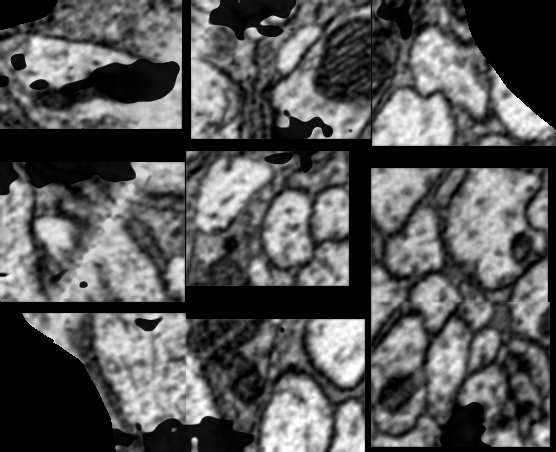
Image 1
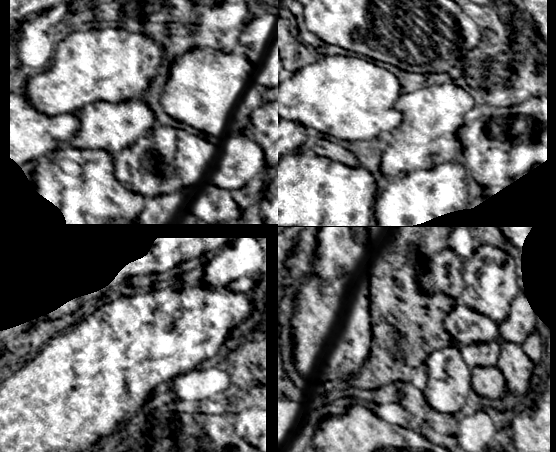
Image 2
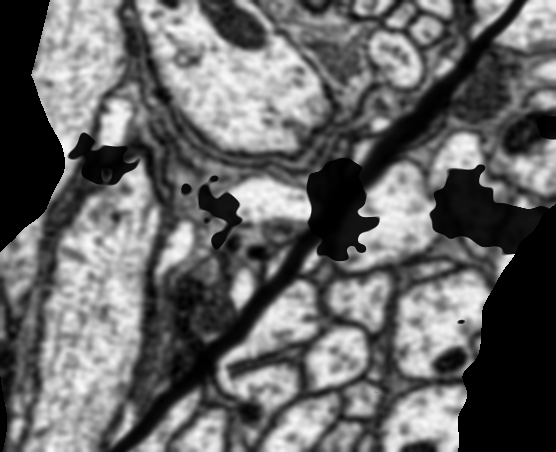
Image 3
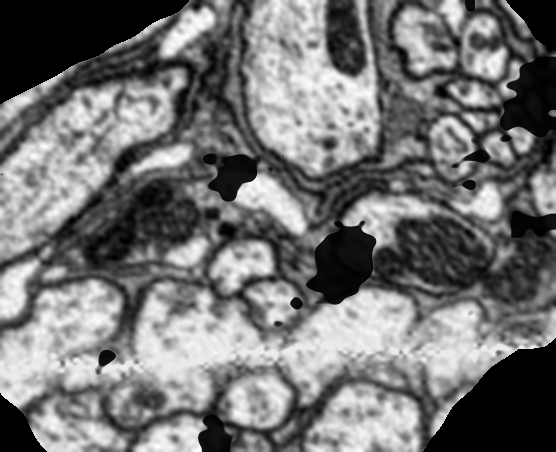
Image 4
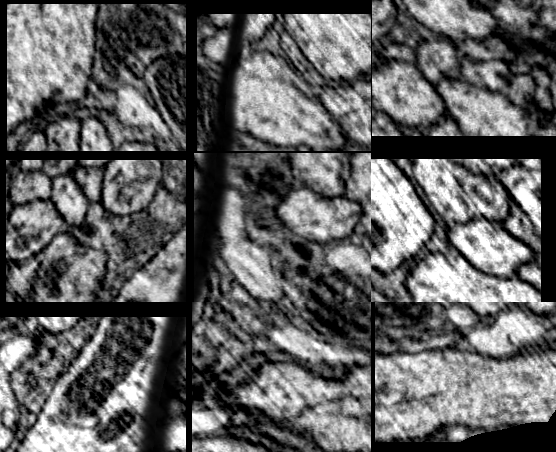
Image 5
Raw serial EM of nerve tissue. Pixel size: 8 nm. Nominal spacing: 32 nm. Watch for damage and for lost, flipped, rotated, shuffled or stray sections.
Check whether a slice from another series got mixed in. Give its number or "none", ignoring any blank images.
none

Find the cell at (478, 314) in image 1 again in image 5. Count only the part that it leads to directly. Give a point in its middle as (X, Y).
(436, 59)

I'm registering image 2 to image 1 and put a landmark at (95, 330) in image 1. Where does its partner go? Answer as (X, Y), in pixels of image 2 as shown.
(138, 294)

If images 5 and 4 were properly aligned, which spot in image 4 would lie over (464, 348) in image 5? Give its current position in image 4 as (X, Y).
(33, 252)

